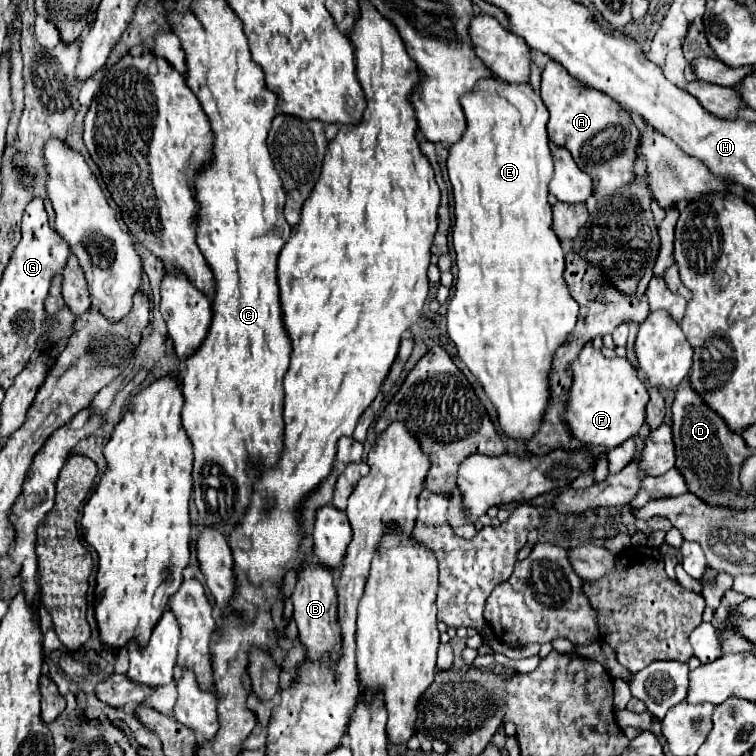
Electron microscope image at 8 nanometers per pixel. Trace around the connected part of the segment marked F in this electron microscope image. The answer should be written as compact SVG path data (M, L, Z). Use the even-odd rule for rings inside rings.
M588 342L570 368L574 374L574 384L568 408L564 412L564 420L572 436L578 438L582 444L606 450L616 448L624 440L636 436L646 420L644 408L648 404L648 390L646 384L638 378L638 370L630 364L630 360L608 360Z

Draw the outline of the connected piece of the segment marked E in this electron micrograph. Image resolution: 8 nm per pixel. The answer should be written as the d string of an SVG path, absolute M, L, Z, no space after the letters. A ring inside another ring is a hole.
M498 78L480 80L470 94L462 96L460 104L464 108L468 126L466 126L466 132L460 138L460 142L456 142L450 148L450 156L446 162L448 178L452 182L452 194L454 194L454 218L456 220L454 220L454 228L452 228L452 244L456 250L456 266L458 266L456 294L454 294L448 314L446 314L448 334L458 348L458 356L468 366L468 370L476 376L476 380L482 384L486 396L494 404L494 408L498 412L500 430L508 438L528 444L528 440L532 440L532 436L536 436L536 432L540 430L542 418L550 406L548 404L548 400L550 400L548 372L552 368L552 358L554 358L556 350L566 342L568 334L576 328L576 316L578 316L578 304L576 304L576 300L572 300L572 296L566 288L566 280L564 280L564 252L562 252L562 246L560 246L556 234L552 232L552 206L548 202L548 180L552 178L554 164L552 164L552 154L548 148L548 134L546 134L548 110L544 106L544 102L540 100L540 96L530 88L530 84L504 84Z

